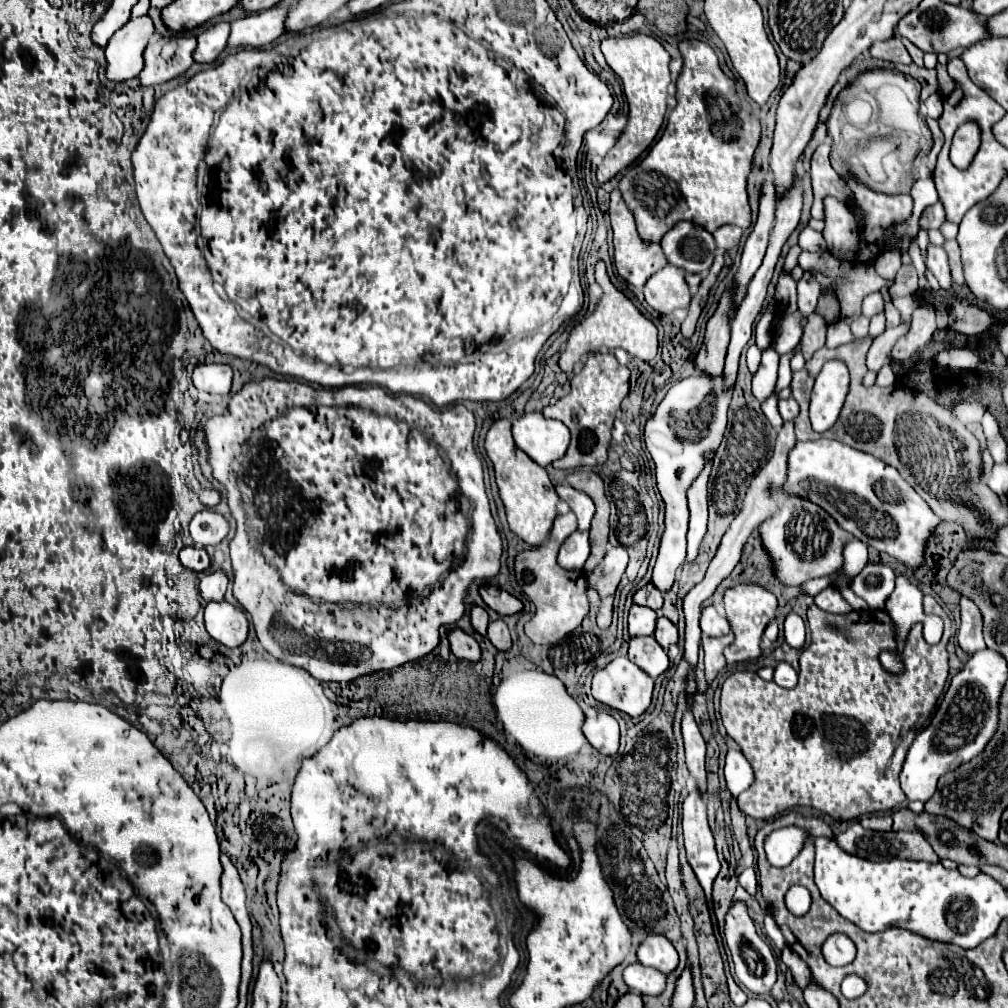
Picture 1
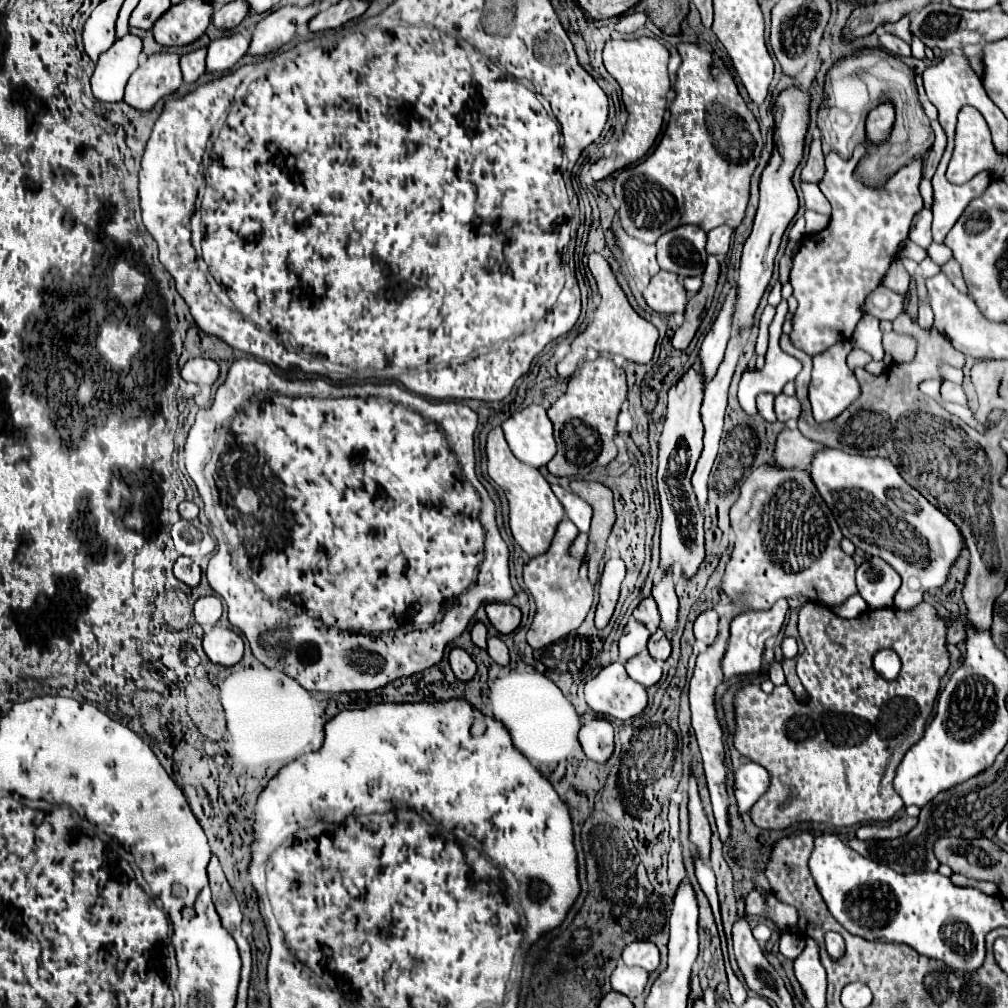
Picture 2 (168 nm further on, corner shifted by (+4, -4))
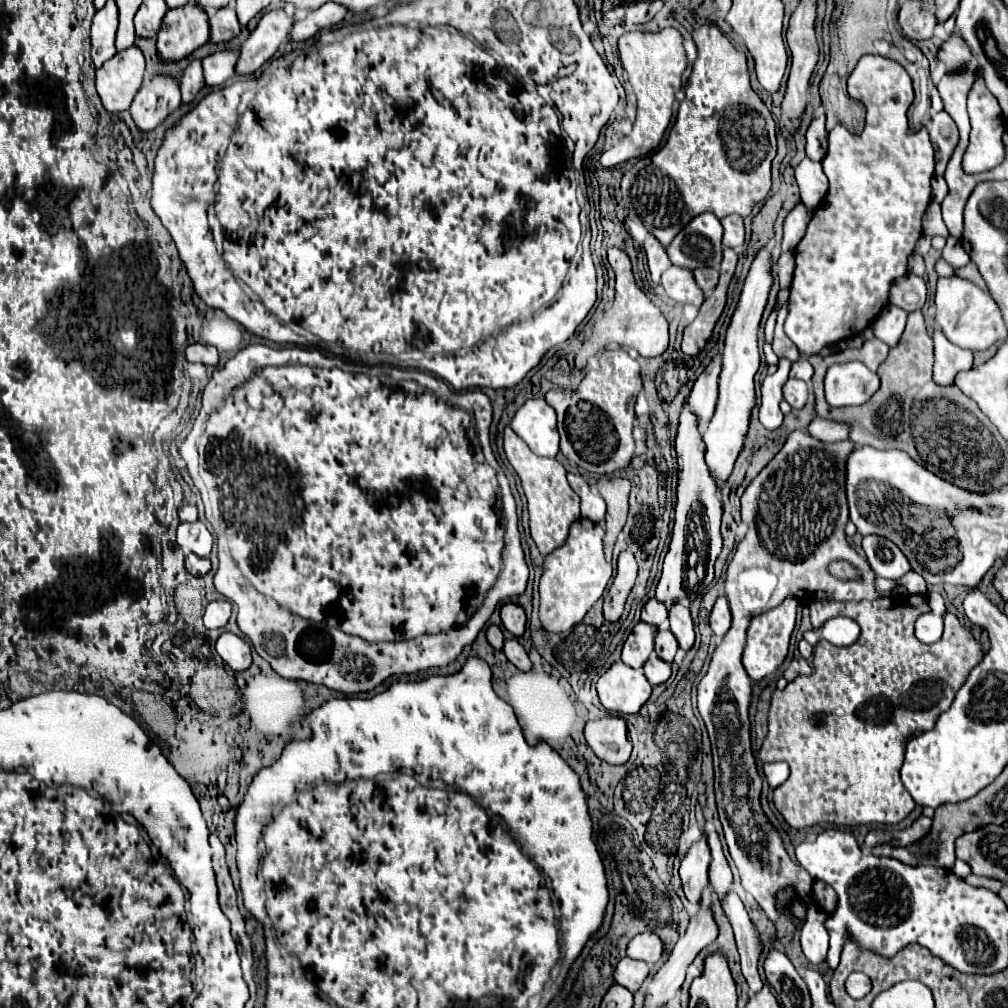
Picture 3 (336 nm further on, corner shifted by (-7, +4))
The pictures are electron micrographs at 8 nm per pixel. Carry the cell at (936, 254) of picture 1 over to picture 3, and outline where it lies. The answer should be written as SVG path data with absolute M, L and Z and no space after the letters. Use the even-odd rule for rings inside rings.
M941 277L937 281L937 293L935 293L935 323L941 327L945 337L965 349L981 351L989 349L995 341L1007 339L1007 329L1001 317L1001 311L993 297L985 291L981 291L977 285L961 279L961 277Z

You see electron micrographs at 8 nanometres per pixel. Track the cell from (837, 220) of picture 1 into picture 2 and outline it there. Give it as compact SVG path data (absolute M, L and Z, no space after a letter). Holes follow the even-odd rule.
M802 181L802 191L804 191L804 199L806 199L808 209L812 209L816 213L830 215L830 201L826 201L826 197L820 193L818 185Z

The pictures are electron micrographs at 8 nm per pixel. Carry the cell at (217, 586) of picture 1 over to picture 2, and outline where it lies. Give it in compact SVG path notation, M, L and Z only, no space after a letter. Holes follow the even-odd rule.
M206 595L206 597L200 597L196 603L194 603L194 617L196 621L202 625L202 627L208 627L208 625L216 625L218 619L222 615L222 603L218 597L214 595Z

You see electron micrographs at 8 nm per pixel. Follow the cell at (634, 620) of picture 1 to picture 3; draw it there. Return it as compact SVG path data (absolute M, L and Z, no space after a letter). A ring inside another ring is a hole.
M637 623L633 633L627 637L627 641L623 645L621 661L633 669L641 669L645 665L645 661L649 659L649 655L653 653L653 633L655 631L657 631L657 627L653 627L653 625Z

